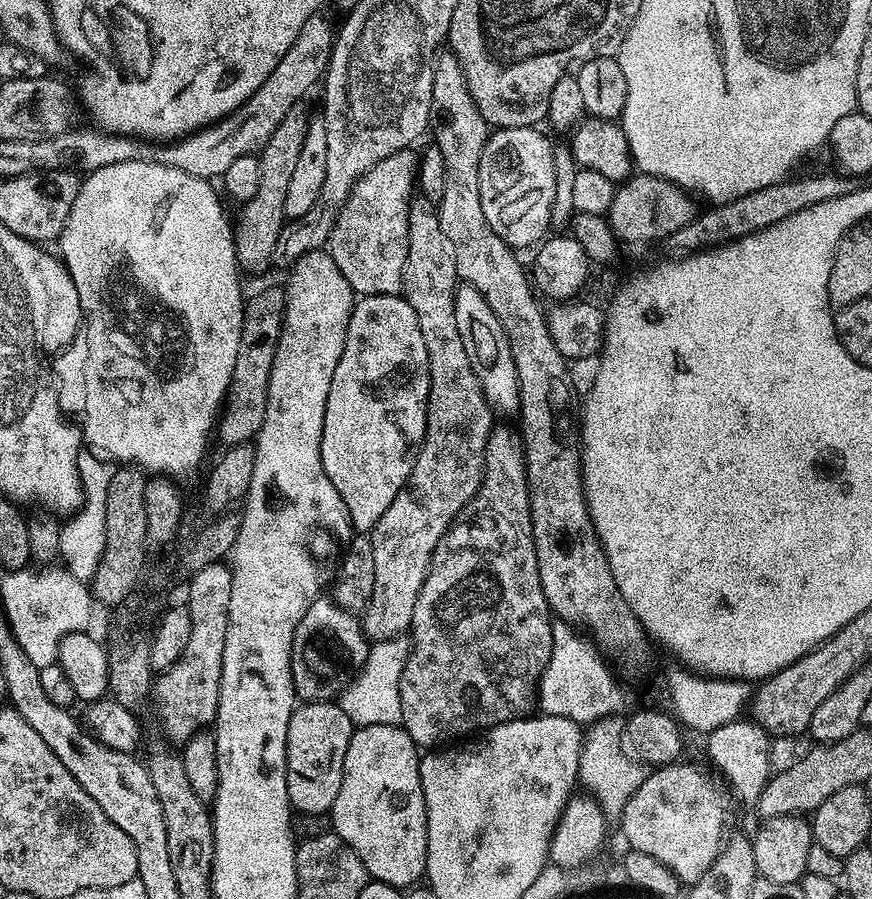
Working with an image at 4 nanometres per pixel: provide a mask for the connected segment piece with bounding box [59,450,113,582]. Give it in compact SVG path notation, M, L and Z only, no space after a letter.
M82 450L78 454L78 474L82 478L84 500L61 523L59 559L75 578L88 582L100 571L102 550L106 546L106 489L110 486L113 469L92 451Z

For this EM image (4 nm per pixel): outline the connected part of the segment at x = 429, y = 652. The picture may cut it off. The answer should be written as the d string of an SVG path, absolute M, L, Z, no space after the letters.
M497 423L492 433L486 438L484 474L480 482L480 489L464 505L463 512L448 527L448 531L444 533L444 537L433 550L432 564L428 567L428 573L422 582L422 590L414 602L410 625L410 651L400 675L400 724L404 731L410 734L410 738L421 749L432 750L441 742L456 742L461 738L471 737L477 730L492 728L501 720L515 720L523 717L531 709L528 708L531 704L533 707L534 691L537 689L540 673L548 665L548 659L552 653L552 625L548 603L542 594L542 586L538 578L538 562L532 541L528 475L524 472L524 440L513 425L511 428L508 424Z

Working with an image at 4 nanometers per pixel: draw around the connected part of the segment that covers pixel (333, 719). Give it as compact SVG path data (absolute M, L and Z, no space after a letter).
M310 700L293 708L292 717L288 722L285 732L286 766L288 777L288 802L297 813L300 812L324 812L331 809L334 798L338 796L340 778L344 773L344 755L346 746L352 737L354 726L350 718L340 709L339 703L326 700Z

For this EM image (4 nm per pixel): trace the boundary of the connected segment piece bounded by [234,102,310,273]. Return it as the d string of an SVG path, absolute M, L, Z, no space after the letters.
M301 102L286 110L286 118L278 122L278 130L270 134L266 146L258 153L260 158L258 190L254 193L254 198L243 201L239 205L240 217L235 217L234 220L236 262L245 273L264 272L267 268L273 267L274 246L286 223L284 215L286 190L290 190L290 177L294 175L298 154L302 154L302 142L306 142L308 133L310 115L308 116L306 105L307 103Z

